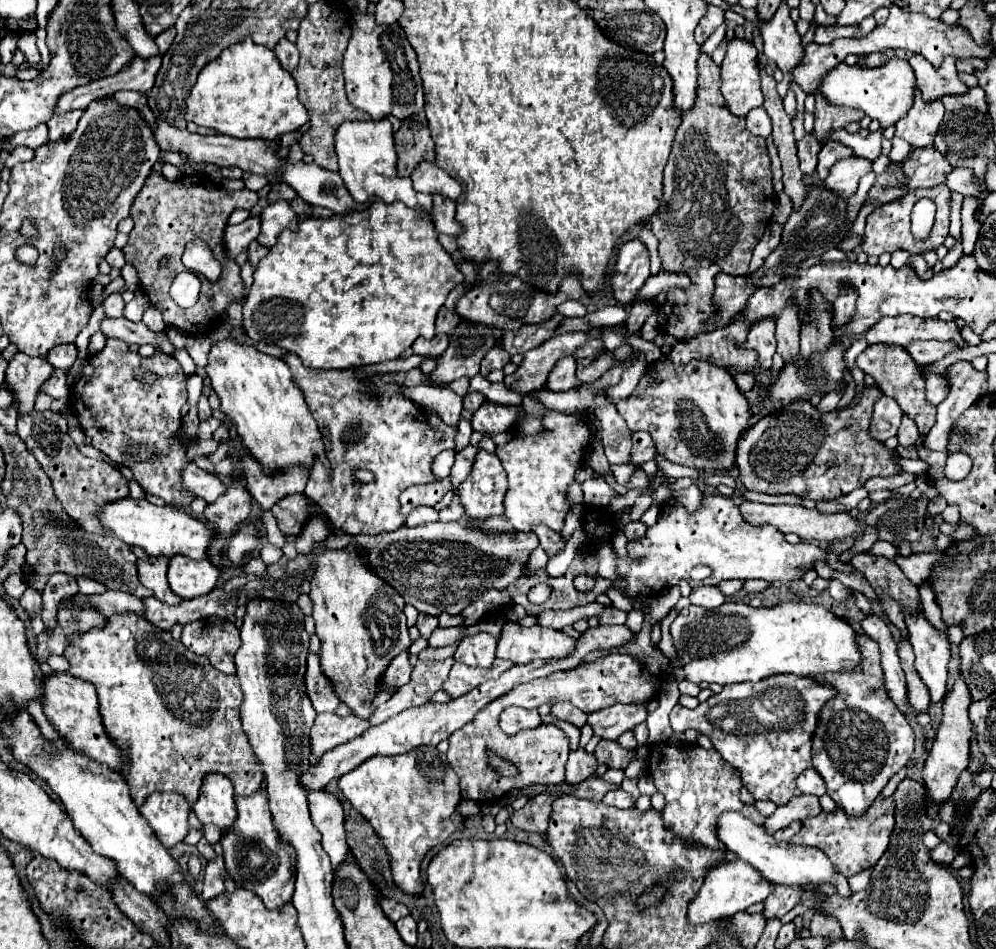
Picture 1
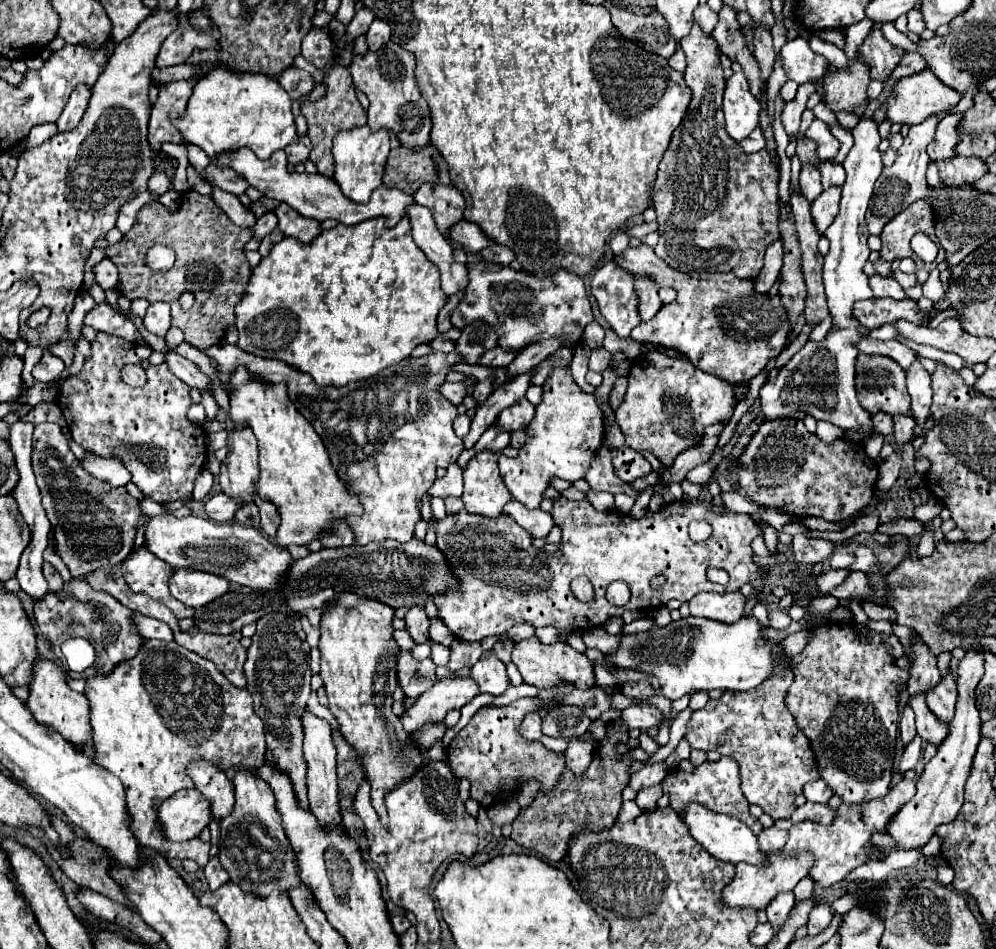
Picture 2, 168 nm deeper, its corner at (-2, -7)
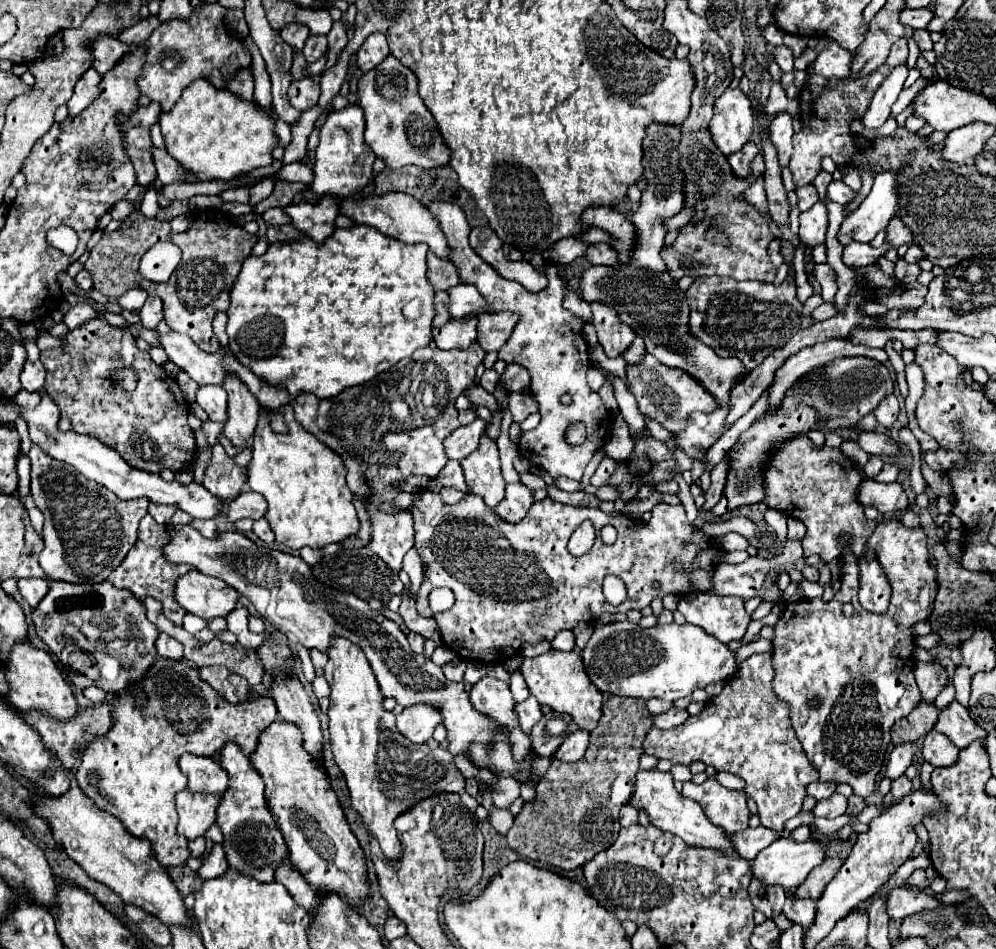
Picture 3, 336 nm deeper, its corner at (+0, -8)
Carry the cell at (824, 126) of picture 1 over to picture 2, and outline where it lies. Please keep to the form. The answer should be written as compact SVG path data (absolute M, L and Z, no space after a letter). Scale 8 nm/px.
M862 58L848 60L848 70L828 72L824 76L824 90L826 90L826 104L832 110L848 110L852 112L854 106L864 104L866 88L870 84L870 66Z

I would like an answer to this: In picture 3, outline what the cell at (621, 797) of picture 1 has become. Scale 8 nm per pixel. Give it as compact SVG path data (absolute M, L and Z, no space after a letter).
M626 803L626 805L620 809L620 825L622 825L622 827L630 827L630 825L634 825L634 823L638 823L638 811L636 811L630 803Z

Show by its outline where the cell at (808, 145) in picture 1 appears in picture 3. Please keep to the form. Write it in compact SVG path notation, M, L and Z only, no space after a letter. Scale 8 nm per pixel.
M806 185L806 187L796 189L796 195L798 195L798 207L800 207L800 211L810 209L818 201L818 191L816 191L814 185Z

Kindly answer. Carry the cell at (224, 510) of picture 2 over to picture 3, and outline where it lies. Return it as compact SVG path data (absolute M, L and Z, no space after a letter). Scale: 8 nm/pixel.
M248 491L248 493L240 493L236 499L230 501L226 517L230 521L238 521L244 517L250 517L256 521L264 513L266 513L266 499L262 499L262 495L258 495L254 491Z

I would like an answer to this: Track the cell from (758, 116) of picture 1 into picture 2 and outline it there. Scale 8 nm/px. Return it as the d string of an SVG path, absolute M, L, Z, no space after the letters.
M756 128L748 138L744 138L742 142L740 142L740 148L744 150L744 152L758 152L758 150L762 150L766 144L764 144L764 136L762 136L762 132Z

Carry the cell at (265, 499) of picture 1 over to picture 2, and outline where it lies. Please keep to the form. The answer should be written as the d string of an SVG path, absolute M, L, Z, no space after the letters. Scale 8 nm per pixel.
M256 498L256 506L258 506L260 518L262 518L262 520L260 520L262 532L268 534L268 536L274 536L276 530L278 530L278 526L280 526L280 514L278 514L276 506L270 504L270 502L264 502L264 500L260 500L260 498Z

